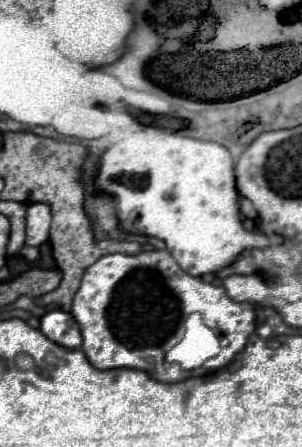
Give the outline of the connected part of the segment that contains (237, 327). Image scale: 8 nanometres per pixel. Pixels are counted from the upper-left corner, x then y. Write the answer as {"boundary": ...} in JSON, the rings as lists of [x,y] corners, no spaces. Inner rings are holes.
{"boundary":[[[147,250],[139,254],[107,254],[101,256],[93,266],[87,268],[81,286],[73,298],[71,308],[73,318],[77,320],[81,334],[83,334],[83,352],[89,358],[89,362],[99,370],[109,368],[139,368],[147,370],[151,378],[157,378],[159,382],[179,382],[193,376],[205,376],[209,372],[215,372],[223,366],[227,366],[237,352],[245,348],[247,338],[255,330],[255,308],[249,302],[233,302],[223,286],[215,286],[209,282],[203,282],[201,278],[185,274],[175,258],[167,250]],[[201,312],[203,322],[215,330],[215,334],[221,340],[221,352],[215,358],[209,358],[201,368],[195,370],[181,370],[179,364],[165,362],[167,348],[175,346],[181,338],[181,324],[187,318],[187,314]]]}

